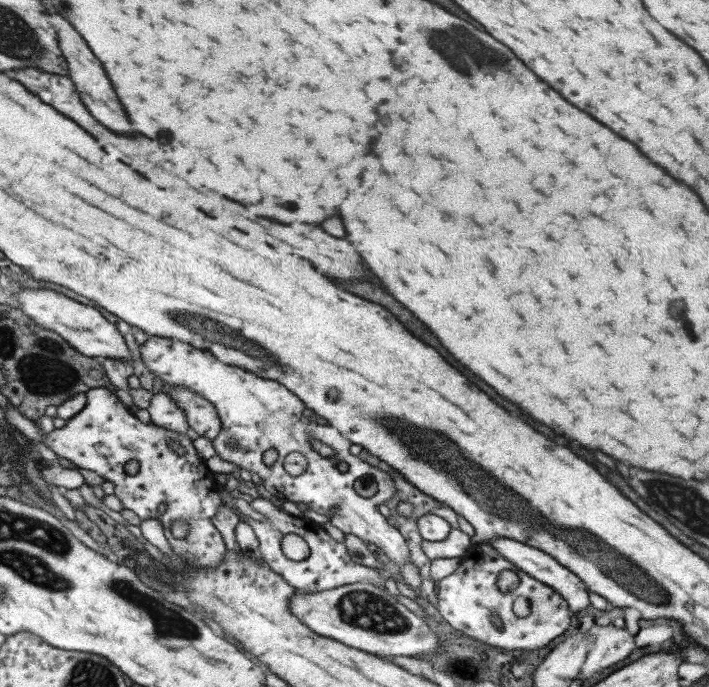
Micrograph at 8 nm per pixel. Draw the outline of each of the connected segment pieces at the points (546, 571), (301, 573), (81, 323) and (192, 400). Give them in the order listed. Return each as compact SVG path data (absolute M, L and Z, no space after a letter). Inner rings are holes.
M497 538L497 540L487 540L487 544L491 546L491 548L495 548L505 560L509 560L513 566L517 566L517 570L523 570L525 574L529 574L531 578L535 578L535 580L539 580L539 582L543 582L543 584L547 584L549 588L553 588L553 592L557 592L563 600L565 600L565 604L567 604L567 608L569 608L569 612L575 616L577 612L581 612L581 610L585 610L587 606L591 606L591 602L589 602L589 592L587 592L587 586L571 572L571 570L567 570L565 566L561 566L553 556L547 556L545 552L541 552L539 548L533 548L533 546L527 546L527 544L523 544L523 542L517 542L517 540L511 540L511 538Z
M253 498L249 502L249 506L263 514L267 520L265 522L257 522L257 520L251 520L247 516L243 516L243 522L249 524L253 528L253 534L257 536L257 542L259 542L259 554L263 558L265 564L269 564L269 568L273 568L273 572L277 572L289 586L293 586L293 590L297 592L303 592L303 594L313 594L313 592L323 592L323 590L331 590L331 588L337 588L337 586L345 586L345 584L355 584L355 582L365 582L365 584L373 584L377 588L383 588L385 580L379 578L377 570L373 568L367 568L367 566L361 566L361 564L355 564L349 560L349 554L343 546L343 542L335 542L331 536L327 536L327 532L315 524L315 522L309 522L307 518L299 518L299 516L289 516L283 508L275 508L269 500L265 498ZM285 534L297 534L301 536L307 546L309 546L309 556L295 562L295 560L289 560L283 552L281 552L281 538Z
M23 288L17 292L17 310L21 310L29 320L33 320L35 324L39 324L45 330L51 330L55 334L59 334L67 346L73 346L77 352L81 352L83 356L95 358L95 360L125 360L129 364L133 364L133 354L129 352L129 348L123 342L123 336L119 334L119 330L101 316L99 310L91 308L91 306L83 306L63 294L45 290L45 288Z
M165 386L163 392L167 392L167 396L171 396L175 400L175 404L185 412L189 428L197 436L205 436L211 442L219 436L221 420L219 420L215 406L209 400L205 400L203 396L199 396L193 390L183 390L183 388Z

